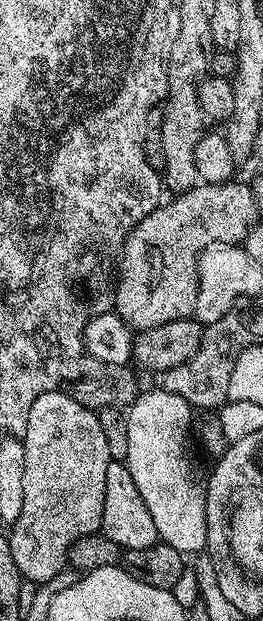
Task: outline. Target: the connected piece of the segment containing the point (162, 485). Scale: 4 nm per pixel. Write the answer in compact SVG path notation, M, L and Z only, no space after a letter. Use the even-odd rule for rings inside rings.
M159 388L141 391L127 413L129 447L125 466L154 519L159 539L185 556L201 553L208 542L205 492L207 487L194 476L188 456L188 436L193 407L182 396Z

